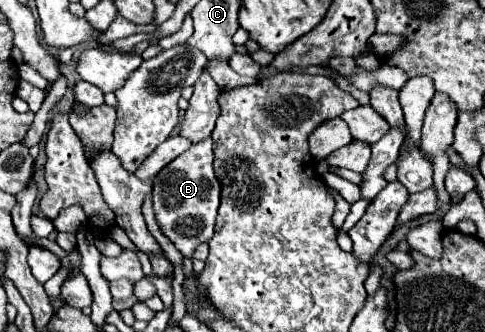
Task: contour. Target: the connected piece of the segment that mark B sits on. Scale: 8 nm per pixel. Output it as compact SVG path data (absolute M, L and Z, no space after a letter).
M206 138L204 142L194 144L190 150L174 158L154 178L152 198L156 220L160 230L174 242L184 258L190 258L194 248L202 242L208 242L214 234L214 222L220 206L220 182L214 174L212 158L212 138Z

